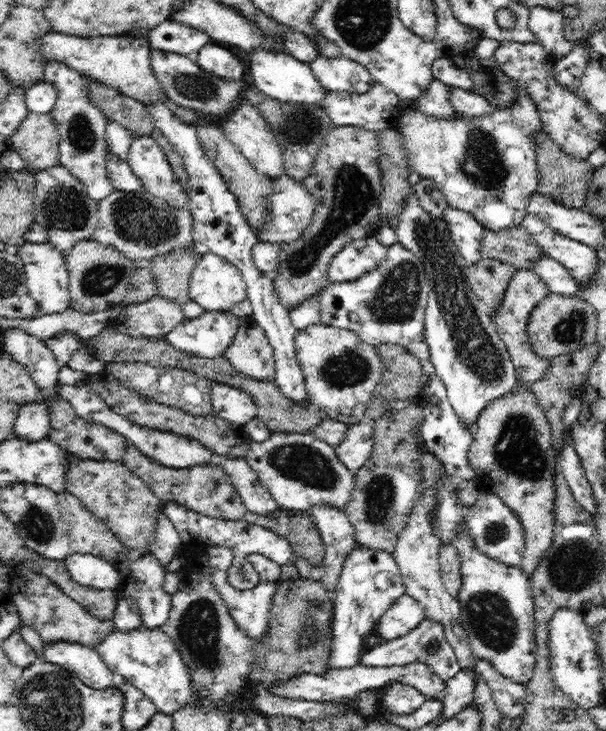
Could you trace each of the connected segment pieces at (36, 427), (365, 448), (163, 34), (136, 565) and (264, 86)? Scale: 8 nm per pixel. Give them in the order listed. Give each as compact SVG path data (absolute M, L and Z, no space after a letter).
M45 401L20 407L13 428L15 436L26 442L47 438L51 430L49 406L48 401Z
M368 419L348 425L342 442L335 447L341 463L355 472L371 457L374 444L373 422Z
M170 20L161 22L150 30L147 41L151 50L162 50L186 57L194 57L203 46L212 42L201 30Z
M150 552L131 562L122 577L122 587L136 603L144 628L162 626L171 609L171 595L163 591L167 571Z
M254 47L254 50L250 52L250 74L254 78L254 84L264 94L278 98L282 102L298 102L298 104L304 104L304 106L316 103L322 105L326 94L326 90L316 80L308 63L300 62L300 60L280 50L270 51L266 47Z

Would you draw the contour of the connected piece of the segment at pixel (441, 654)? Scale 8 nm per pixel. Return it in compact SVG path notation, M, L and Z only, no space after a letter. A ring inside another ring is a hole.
M425 617L414 630L411 630L406 636L382 643L365 649L360 656L360 663L364 666L402 666L410 663L422 663L433 670L444 681L452 678L457 672L460 672L460 663L454 653L454 647L450 645L446 634L444 634L444 625L436 619Z

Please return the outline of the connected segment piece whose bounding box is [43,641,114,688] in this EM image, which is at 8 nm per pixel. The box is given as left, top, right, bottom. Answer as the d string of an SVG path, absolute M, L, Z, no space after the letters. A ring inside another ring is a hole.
M45 642L43 660L72 671L89 687L113 686L114 673L104 664L95 648L75 642Z

